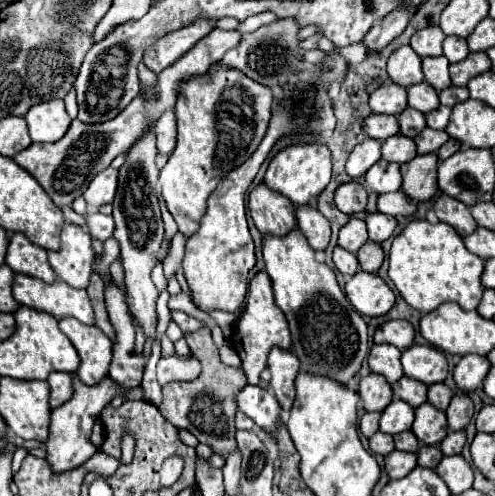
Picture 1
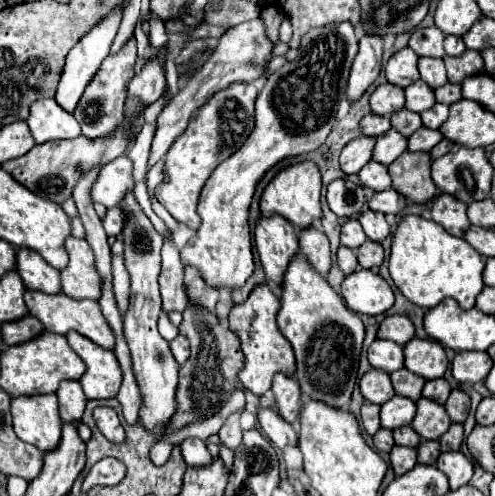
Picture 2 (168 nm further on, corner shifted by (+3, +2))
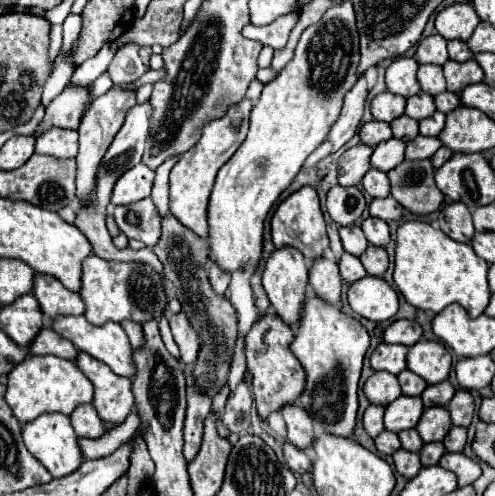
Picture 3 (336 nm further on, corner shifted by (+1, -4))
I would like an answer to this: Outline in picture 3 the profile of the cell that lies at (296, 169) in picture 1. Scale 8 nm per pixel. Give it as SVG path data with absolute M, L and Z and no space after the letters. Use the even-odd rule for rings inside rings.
M304 185L300 187L296 193L292 193L288 199L284 199L270 221L272 227L272 241L276 247L284 247L284 245L292 245L298 251L302 251L302 255L306 259L316 259L324 253L324 249L328 247L328 235L326 235L326 221L320 209L320 199L318 193L312 185Z

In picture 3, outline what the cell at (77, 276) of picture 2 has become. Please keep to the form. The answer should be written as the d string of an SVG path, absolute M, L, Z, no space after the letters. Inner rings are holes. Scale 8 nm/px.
M88 255L82 261L82 287L78 293L86 305L84 317L94 325L102 325L106 321L120 323L124 319L132 319L136 323L144 323L152 317L160 319L162 311L168 305L162 279L158 277L158 273L154 273L152 267L142 263L106 261L106 259L98 259L96 255ZM154 275L156 275L156 283L154 283Z

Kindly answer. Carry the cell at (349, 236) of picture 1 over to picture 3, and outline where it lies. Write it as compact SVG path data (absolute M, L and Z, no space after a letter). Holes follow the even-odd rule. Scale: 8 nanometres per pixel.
M348 225L340 229L340 239L344 245L344 251L352 253L352 255L362 255L368 247L368 241L362 233L362 229L358 225Z

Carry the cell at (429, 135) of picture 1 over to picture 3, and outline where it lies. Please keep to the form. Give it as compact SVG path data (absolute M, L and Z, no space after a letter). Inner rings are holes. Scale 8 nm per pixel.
M422 137L408 141L406 145L406 159L430 159L442 147L438 137Z

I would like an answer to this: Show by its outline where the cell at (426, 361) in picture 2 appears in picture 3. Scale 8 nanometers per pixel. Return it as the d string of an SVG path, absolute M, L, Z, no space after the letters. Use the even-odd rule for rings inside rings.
M418 341L408 351L408 369L430 385L448 379L450 363L450 353L442 343L436 341Z

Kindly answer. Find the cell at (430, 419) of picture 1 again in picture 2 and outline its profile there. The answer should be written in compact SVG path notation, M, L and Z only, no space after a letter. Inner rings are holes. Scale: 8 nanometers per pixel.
M420 397L416 405L418 405L418 411L412 421L412 427L416 429L416 433L422 439L440 439L452 423L444 405L424 397Z

